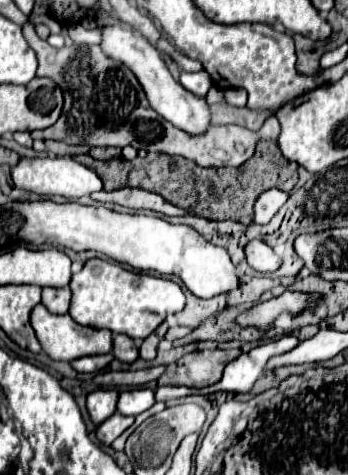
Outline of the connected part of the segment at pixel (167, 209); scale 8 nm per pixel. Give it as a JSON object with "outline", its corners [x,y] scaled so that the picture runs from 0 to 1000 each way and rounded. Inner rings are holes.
{"outline":[[[345,396],[345,400],[322,400],[322,404],[287,400],[287,404],[264,408],[264,421],[328,425],[328,429],[345,429],[345,434],[362,434],[362,438],[385,438],[385,442],[420,438],[420,442],[466,446],[477,455],[529,455],[529,451],[540,451],[534,442],[506,438],[500,429],[477,425],[460,408],[425,404],[425,400],[402,400],[402,396]]]}

